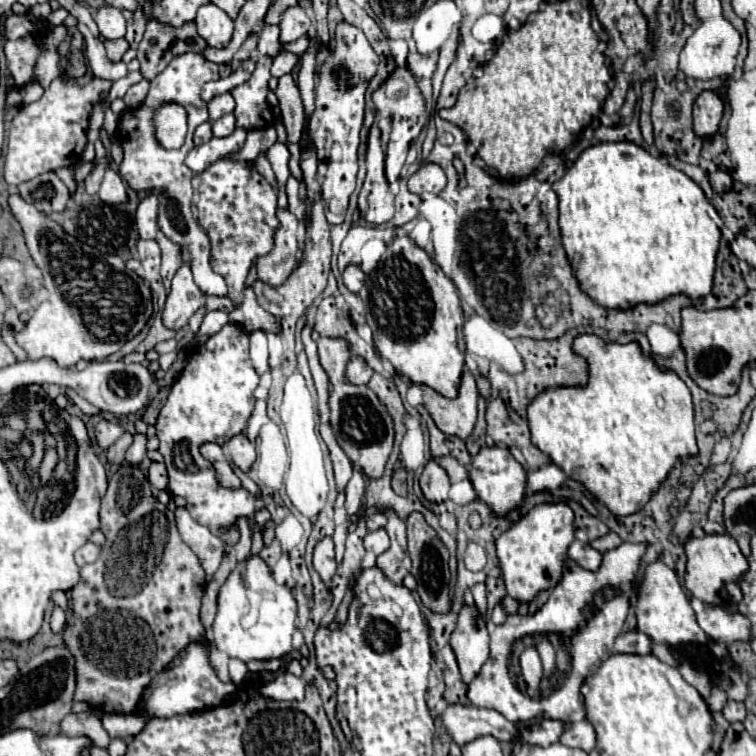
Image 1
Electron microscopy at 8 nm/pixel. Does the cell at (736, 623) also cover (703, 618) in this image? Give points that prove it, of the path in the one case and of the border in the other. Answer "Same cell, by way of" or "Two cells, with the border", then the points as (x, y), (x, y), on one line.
Same cell, by way of (716, 631)

